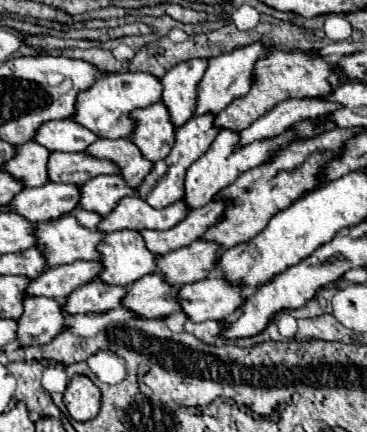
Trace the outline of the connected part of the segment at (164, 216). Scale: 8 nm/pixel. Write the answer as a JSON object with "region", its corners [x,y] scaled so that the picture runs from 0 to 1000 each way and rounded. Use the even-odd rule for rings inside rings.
{"region":[[[335,456],[335,465],[324,465],[308,493],[292,498],[270,516],[270,530],[281,530],[281,539],[308,539],[330,530],[373,530],[373,535],[439,530],[450,535],[450,530],[471,530],[477,521],[488,521],[515,498],[515,488],[520,479],[504,456],[450,484],[417,484],[379,456]]]}

